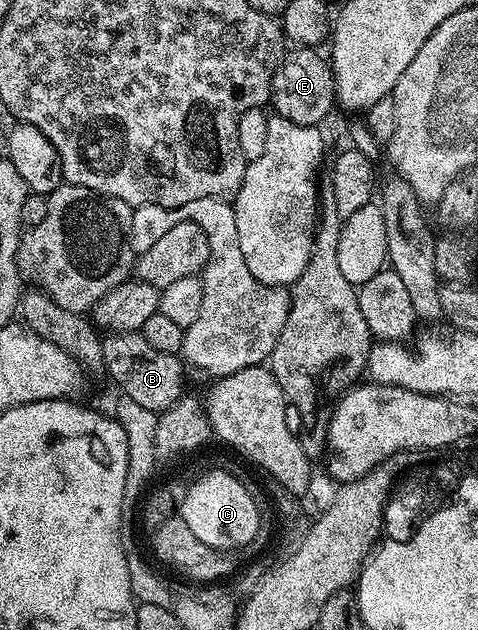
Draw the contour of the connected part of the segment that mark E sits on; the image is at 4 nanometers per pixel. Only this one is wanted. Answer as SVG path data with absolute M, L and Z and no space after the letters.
M293 47L281 60L272 76L270 108L275 115L302 126L320 126L336 104L336 87L327 59L319 56L316 48Z

